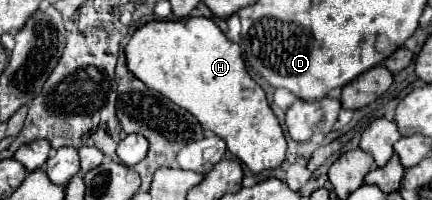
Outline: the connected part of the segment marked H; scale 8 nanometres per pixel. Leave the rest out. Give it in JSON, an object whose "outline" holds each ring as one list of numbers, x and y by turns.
{"outline":[[186,17,176,21,150,21,132,35,126,47,126,61,128,69,140,81,144,81,144,85,162,93,178,107,190,111,200,121,202,129,210,129,212,133,222,137,228,151,236,155,252,173,258,175,264,169,276,169,278,165,282,165,286,153,282,127,272,113,262,87,248,75,238,43,230,41,212,19]]}

